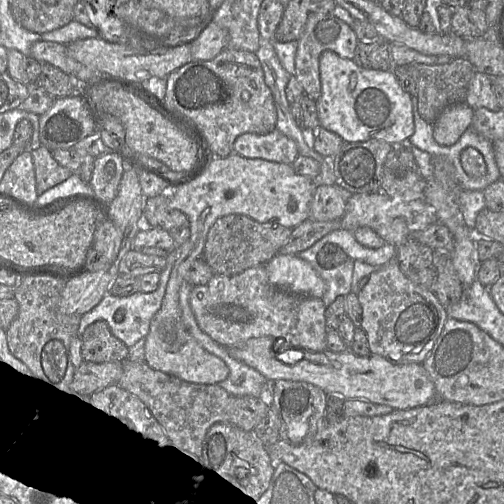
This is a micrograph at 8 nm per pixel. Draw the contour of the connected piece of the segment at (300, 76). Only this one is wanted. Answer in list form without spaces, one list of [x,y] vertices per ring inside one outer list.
[[[311,13],[305,30],[298,40],[295,56],[295,77],[302,85],[304,94],[316,101],[321,95],[319,60],[326,50],[337,53],[341,58],[353,59],[358,39],[354,30],[347,23],[331,13]]]

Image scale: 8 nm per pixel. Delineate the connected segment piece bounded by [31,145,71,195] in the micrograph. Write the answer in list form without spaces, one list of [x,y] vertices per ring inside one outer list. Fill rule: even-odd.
[[[45,146],[31,152],[35,170],[36,192],[43,194],[50,188],[60,184],[70,177],[71,172],[59,165],[52,153]]]

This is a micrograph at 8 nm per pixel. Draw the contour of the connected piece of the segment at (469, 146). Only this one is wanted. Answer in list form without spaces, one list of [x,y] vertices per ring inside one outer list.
[[[417,95],[412,99],[412,112],[414,119],[414,133],[407,143],[393,146],[394,150],[404,149],[404,146],[412,145],[422,151],[428,152],[434,157],[445,157],[454,167],[454,178],[462,189],[483,191],[493,182],[499,180],[500,172],[495,161],[493,142],[478,134],[471,125],[465,130],[459,140],[451,146],[441,146],[433,138],[433,125],[421,118],[418,112]]]

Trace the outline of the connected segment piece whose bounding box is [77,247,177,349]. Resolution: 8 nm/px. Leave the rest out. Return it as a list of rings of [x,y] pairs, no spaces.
[[[177,247],[168,253],[166,256],[166,265],[160,272],[160,280],[158,287],[148,293],[137,291],[129,296],[118,297],[107,293],[102,300],[89,312],[81,315],[79,327],[77,330],[78,340],[85,329],[96,321],[105,321],[111,334],[120,340],[128,349],[132,347],[141,338],[145,338],[149,332],[150,321],[153,316],[159,311],[166,292],[166,286],[169,280],[171,269],[177,258]]]

